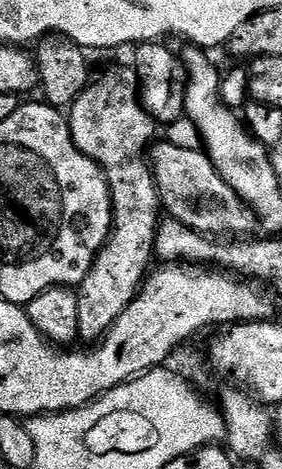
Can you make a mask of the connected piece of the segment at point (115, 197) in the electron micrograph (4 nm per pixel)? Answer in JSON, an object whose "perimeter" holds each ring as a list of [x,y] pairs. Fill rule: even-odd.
{"perimeter":[[[116,65],[105,73],[95,74],[88,85],[78,95],[78,99],[70,107],[67,114],[68,126],[72,132],[74,143],[82,155],[86,155],[104,173],[108,180],[108,190],[112,196],[112,234],[108,236],[108,244],[100,250],[96,261],[90,267],[90,275],[78,286],[78,331],[85,342],[99,342],[118,323],[118,315],[126,311],[128,304],[136,298],[146,278],[149,276],[148,264],[154,261],[156,251],[156,230],[162,220],[160,190],[156,187],[156,175],[152,172],[149,149],[157,140],[158,122],[144,110],[140,101],[140,81],[136,77],[135,68]]]}

